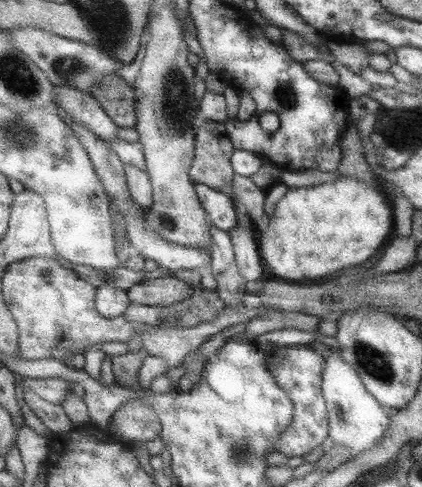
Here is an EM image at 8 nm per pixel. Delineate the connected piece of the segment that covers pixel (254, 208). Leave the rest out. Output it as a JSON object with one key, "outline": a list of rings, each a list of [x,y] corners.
{"outline":[[[236,174],[232,194],[241,203],[244,214],[248,215],[256,224],[260,224],[260,220],[264,218],[264,200],[268,195],[267,190],[258,188],[258,184],[252,178]]]}

